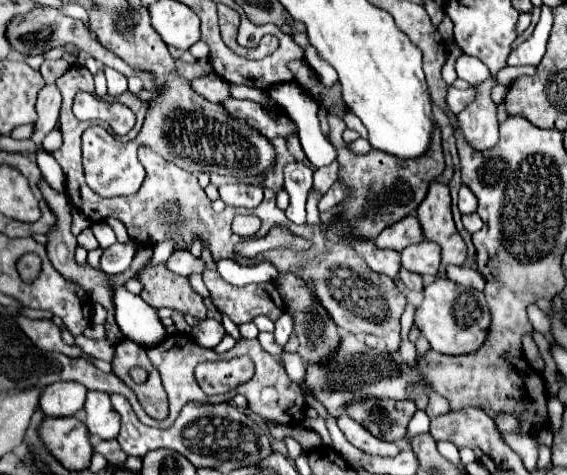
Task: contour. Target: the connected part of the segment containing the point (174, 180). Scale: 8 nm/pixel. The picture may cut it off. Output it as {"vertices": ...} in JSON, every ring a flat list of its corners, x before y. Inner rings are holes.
{"vertices":[[73,64,59,80,57,86,63,94,63,104,61,104,61,134,63,134,63,144,59,150,49,152,59,166,65,172,67,178,67,198,73,204,73,208,81,210,91,222,101,222,105,220,109,214,117,214,117,218,127,226,127,232,133,240,137,242,161,242,165,238,173,238,179,248,189,248,189,238,197,236,207,240,209,250,213,254,213,260,221,260,221,258,233,258,235,260,235,244,241,242,239,236,233,234,231,230,231,220,235,214,243,212,235,206,225,206,225,210,221,214,215,214,211,208,211,200,207,198,207,194,203,192,203,188,197,184,197,174,189,174,185,170,181,170,179,166,167,162,163,156,155,154,151,148,141,146,139,148,139,160,145,166,145,182,141,184,141,190,137,190,131,196,115,196,115,198,101,198,99,194,95,194,87,182,85,182,85,172,83,172,83,164,81,164,81,134,83,130,87,130,89,126,85,122,75,120,73,112,71,112,71,104,77,92,89,92,93,94,93,76,89,74,89,70,85,66]]}

